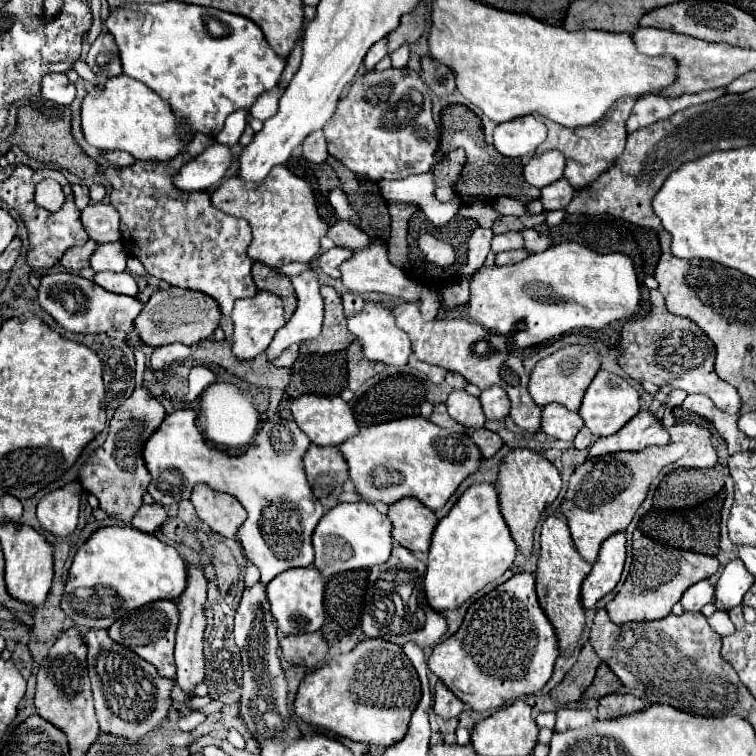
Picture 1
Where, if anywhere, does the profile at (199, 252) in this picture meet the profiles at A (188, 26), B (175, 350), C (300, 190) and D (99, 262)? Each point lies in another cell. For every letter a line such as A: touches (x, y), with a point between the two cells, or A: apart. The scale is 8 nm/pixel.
A: touches (204, 134)
B: apart
C: touches (236, 217)
D: touches (125, 247)

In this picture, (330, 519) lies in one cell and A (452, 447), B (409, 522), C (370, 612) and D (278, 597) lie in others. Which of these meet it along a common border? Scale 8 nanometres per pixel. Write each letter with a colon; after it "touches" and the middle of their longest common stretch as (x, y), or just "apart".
A: touches (367, 501)
B: touches (392, 527)
C: touches (386, 560)
D: touches (320, 570)

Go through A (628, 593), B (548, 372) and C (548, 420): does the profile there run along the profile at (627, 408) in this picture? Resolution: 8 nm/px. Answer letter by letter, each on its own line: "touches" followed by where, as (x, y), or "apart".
A: apart
B: touches (587, 389)
C: touches (581, 418)

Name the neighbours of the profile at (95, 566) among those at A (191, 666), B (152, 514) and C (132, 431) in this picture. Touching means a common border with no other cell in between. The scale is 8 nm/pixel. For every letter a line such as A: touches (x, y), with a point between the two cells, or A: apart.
A: touches (186, 583)
B: touches (141, 530)
C: touches (121, 524)

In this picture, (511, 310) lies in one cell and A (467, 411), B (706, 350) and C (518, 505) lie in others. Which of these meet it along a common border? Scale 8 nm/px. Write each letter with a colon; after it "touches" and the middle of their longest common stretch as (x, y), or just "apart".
A: apart
B: touches (633, 318)
C: apart

